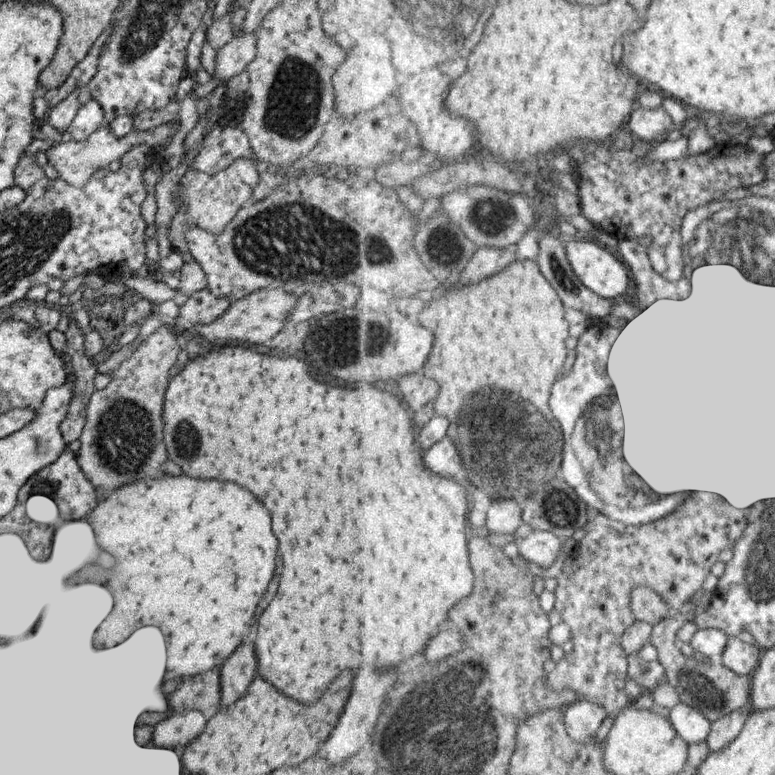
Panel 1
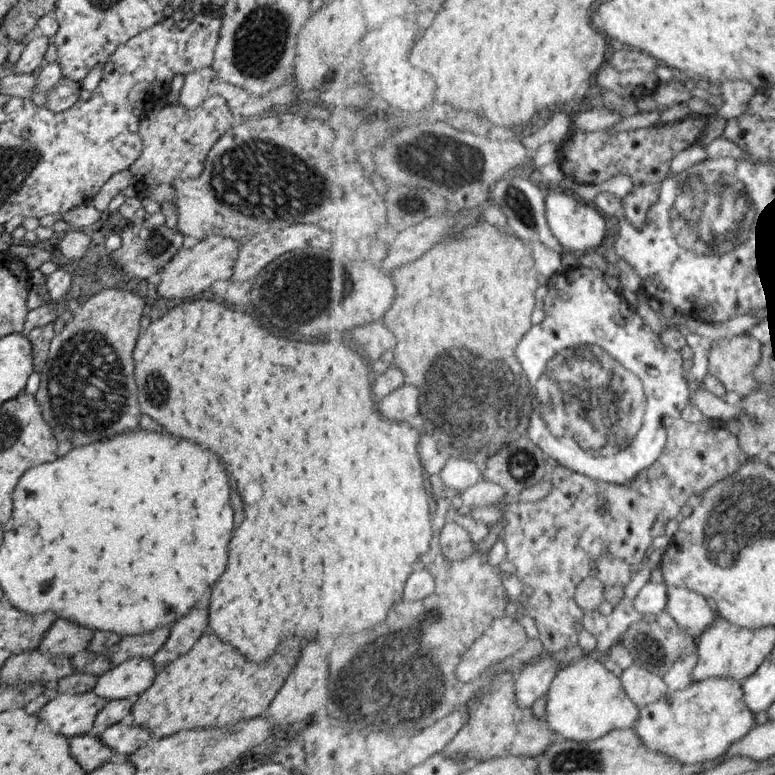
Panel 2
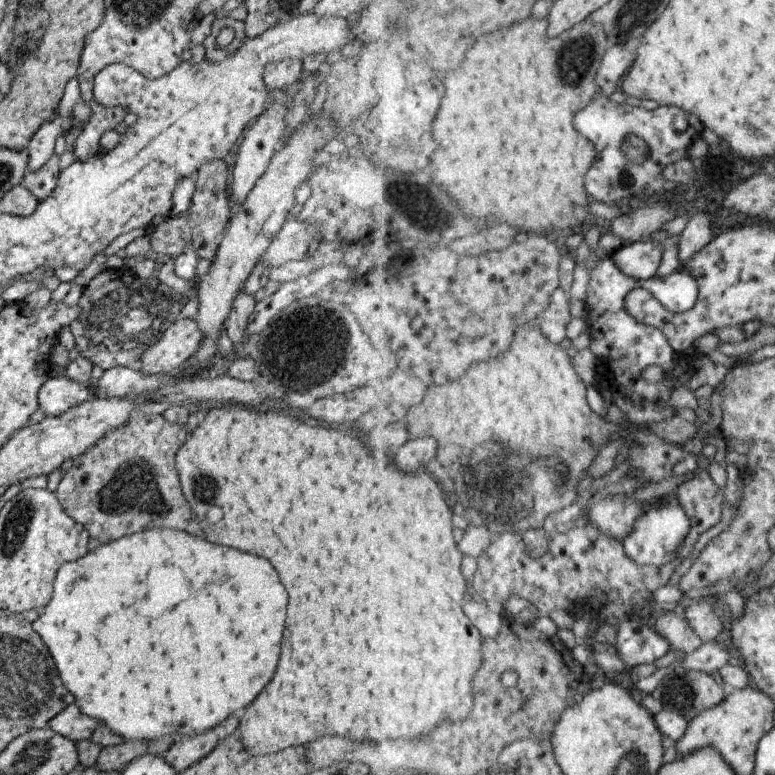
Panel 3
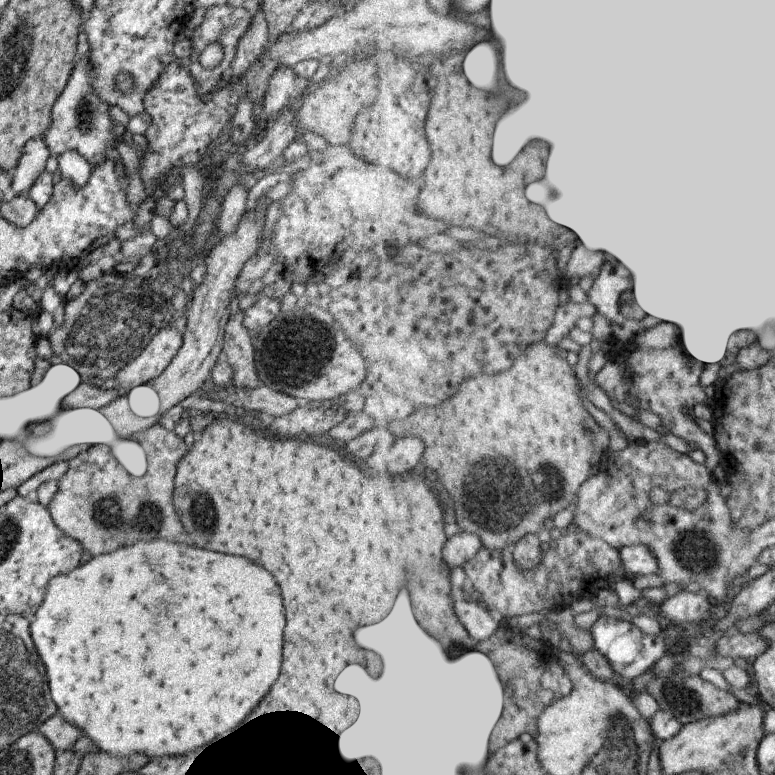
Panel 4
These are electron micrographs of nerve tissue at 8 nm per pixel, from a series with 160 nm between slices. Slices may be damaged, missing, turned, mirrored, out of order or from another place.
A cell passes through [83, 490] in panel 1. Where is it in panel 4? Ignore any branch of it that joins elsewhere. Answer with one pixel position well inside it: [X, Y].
[21, 549]

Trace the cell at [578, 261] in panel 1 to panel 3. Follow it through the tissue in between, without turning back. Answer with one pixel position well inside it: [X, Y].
[641, 260]

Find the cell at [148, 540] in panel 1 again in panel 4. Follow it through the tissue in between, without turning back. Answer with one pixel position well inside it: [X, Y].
[154, 650]

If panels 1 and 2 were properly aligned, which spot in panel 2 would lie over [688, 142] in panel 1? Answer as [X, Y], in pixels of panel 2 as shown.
[668, 97]

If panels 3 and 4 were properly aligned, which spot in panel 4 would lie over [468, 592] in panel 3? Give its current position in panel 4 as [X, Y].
[468, 592]

